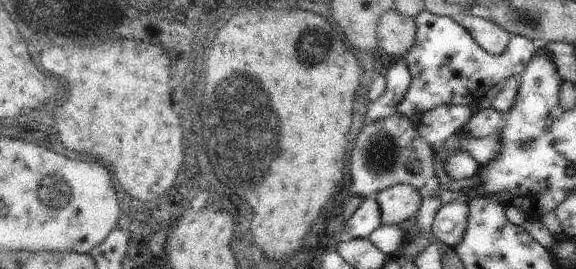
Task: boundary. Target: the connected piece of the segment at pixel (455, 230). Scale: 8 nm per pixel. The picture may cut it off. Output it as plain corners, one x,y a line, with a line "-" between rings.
461,201
461,203
451,203
451,205
443,205
435,219
433,219
433,237
443,243
443,245
449,245
449,247
457,247
465,235
465,229
467,229
467,215
469,215
469,209
467,205

